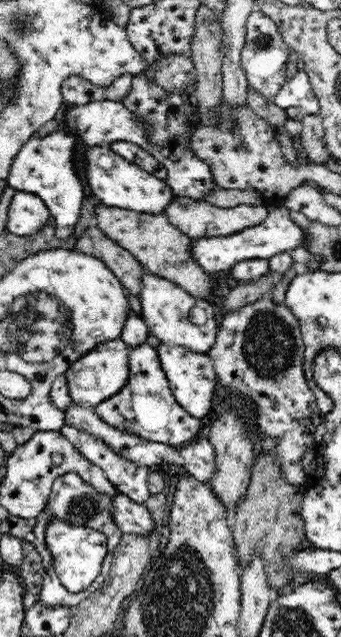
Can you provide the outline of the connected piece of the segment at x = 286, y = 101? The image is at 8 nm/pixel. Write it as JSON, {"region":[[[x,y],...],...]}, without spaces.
{"region":[[[298,70],[278,92],[275,104],[282,109],[300,107],[308,114],[319,113],[319,99],[313,92],[309,77],[304,70]]]}

